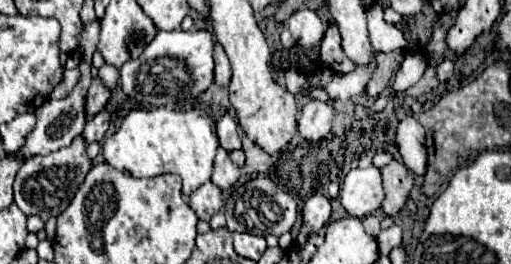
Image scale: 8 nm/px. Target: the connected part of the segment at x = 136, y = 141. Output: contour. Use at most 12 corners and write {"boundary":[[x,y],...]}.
{"boundary":[[135,109],[103,157],[133,177],[175,173],[187,199],[219,141],[203,109]]}

